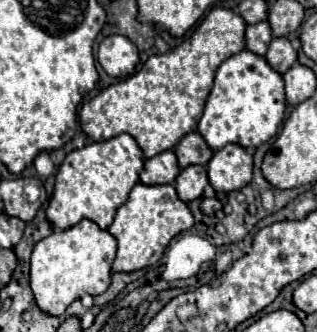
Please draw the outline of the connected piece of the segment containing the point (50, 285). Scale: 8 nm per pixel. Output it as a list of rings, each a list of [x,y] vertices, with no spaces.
[[[82,219],[70,229],[54,229],[48,237],[36,243],[30,259],[30,287],[38,307],[50,315],[62,315],[66,307],[84,293],[104,293],[110,287],[114,257],[116,237],[90,219]]]

